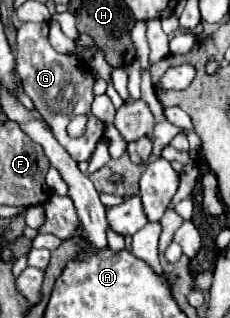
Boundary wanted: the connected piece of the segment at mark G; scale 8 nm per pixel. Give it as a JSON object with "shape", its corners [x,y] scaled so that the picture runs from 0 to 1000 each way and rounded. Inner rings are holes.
{"shape":[[[104,72],[78,91],[78,116],[70,116],[70,217],[104,261],[104,292],[148,318],[174,362],[209,381],[243,443],[304,481],[322,506],[391,500],[391,487],[417,469],[426,437],[452,418],[452,393],[443,381],[391,362],[391,330],[409,311],[400,299],[409,236],[383,217],[383,204],[322,173],[252,167],[217,142],[209,72]],[[322,362],[391,362],[374,387],[374,418],[357,418],[330,437],[287,418],[287,399]]]}

